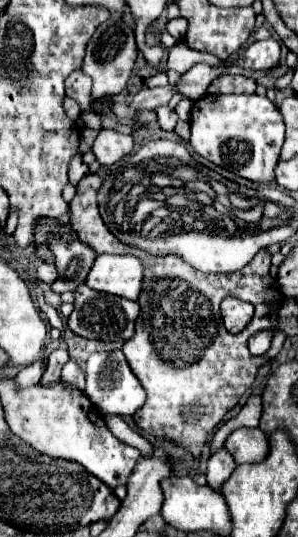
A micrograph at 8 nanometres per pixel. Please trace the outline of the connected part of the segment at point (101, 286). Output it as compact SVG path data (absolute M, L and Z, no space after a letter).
M97 255L89 287L135 301L143 289L143 263L133 255Z

